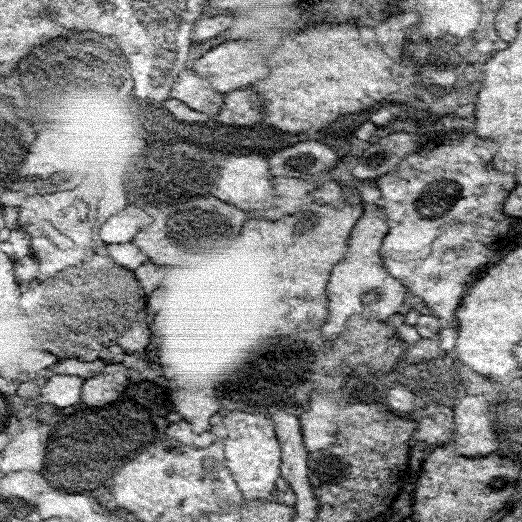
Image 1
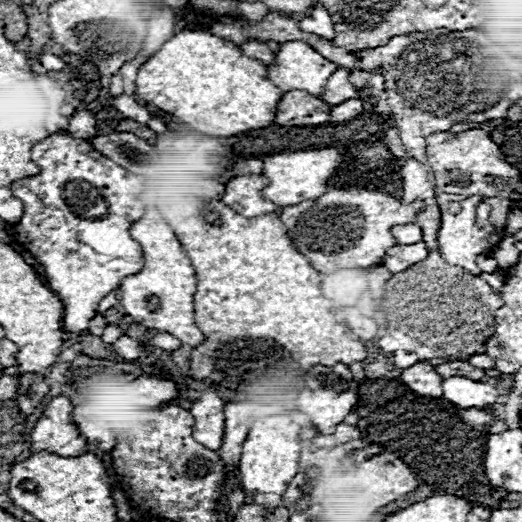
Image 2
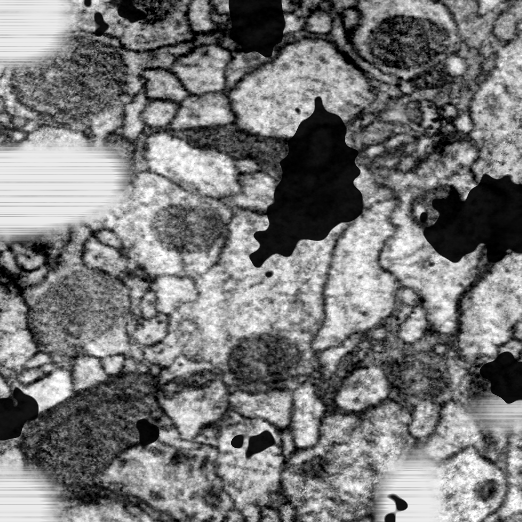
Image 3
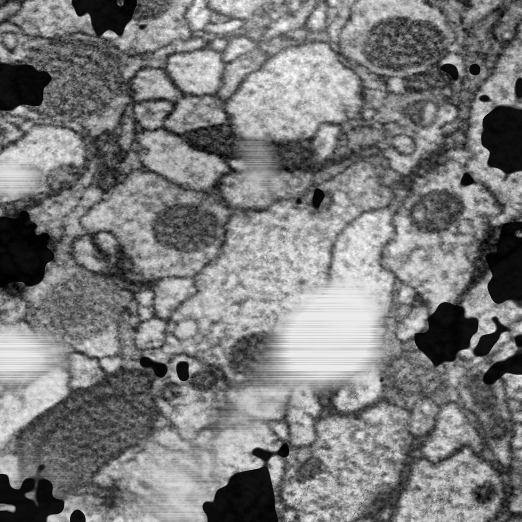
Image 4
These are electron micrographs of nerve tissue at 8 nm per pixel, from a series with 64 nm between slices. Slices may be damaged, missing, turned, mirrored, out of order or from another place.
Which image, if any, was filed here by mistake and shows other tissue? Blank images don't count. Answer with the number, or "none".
none

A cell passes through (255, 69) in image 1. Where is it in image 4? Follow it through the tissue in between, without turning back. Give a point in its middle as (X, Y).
(195, 73)

